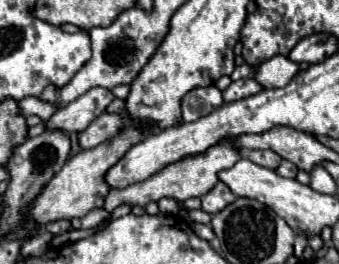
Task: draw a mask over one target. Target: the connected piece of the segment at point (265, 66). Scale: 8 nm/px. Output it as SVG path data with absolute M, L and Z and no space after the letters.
M272 56L270 60L264 60L258 66L258 74L256 74L256 82L262 84L264 88L280 88L284 84L288 84L296 74L298 74L298 64L288 60L286 56Z

